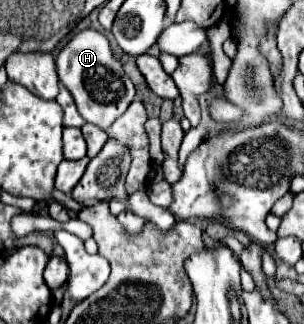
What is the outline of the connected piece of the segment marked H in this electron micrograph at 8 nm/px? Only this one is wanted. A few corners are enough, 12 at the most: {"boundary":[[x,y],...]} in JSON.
{"boundary":[[93,29],[61,49],[59,81],[107,131],[135,87]]}

